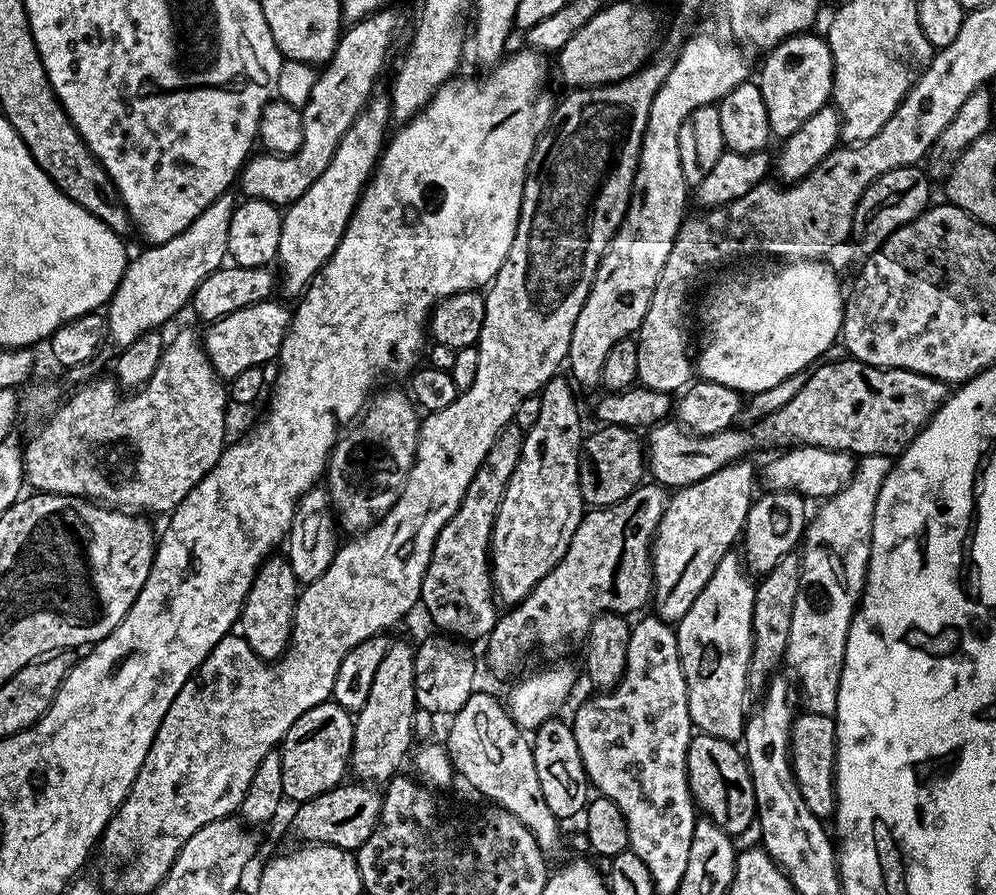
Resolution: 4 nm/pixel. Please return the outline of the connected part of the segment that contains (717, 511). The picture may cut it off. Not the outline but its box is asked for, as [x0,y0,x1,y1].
[650,462,758,622]

